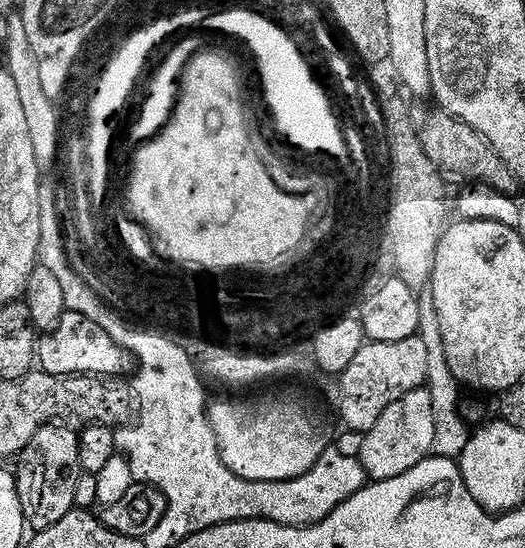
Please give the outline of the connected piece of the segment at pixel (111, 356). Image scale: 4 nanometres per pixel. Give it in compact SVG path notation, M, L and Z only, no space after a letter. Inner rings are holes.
M70 312L55 325L54 330L48 330L38 339L37 362L44 374L90 374L92 376L119 376L123 370L124 350L115 343L113 338L91 318Z

